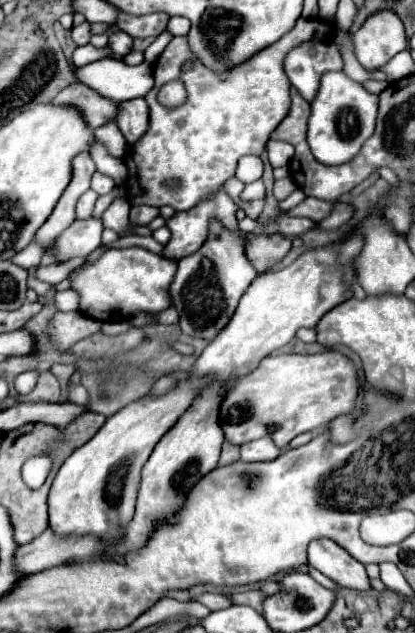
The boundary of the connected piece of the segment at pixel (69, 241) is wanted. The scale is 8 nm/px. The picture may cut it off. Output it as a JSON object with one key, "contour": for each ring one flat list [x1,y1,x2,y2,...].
{"contour":[[90,217,84,221,76,219,50,247,56,255,56,263,66,263,74,257,88,257,102,243,102,231,104,225,100,217]]}

